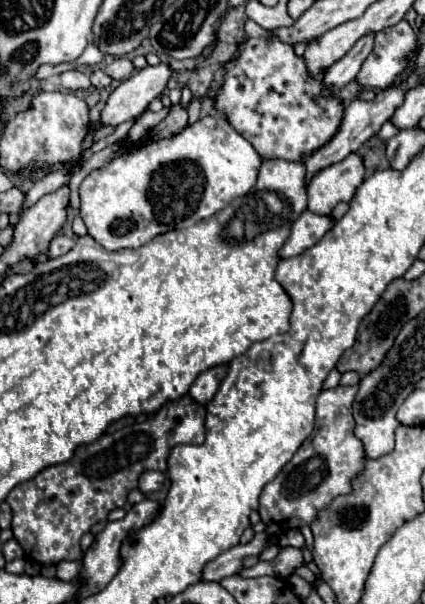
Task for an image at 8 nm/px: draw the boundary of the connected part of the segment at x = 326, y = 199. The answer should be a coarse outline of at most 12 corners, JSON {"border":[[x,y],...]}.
{"border":[[357,153],[313,175],[307,209],[329,215],[365,179]]}

